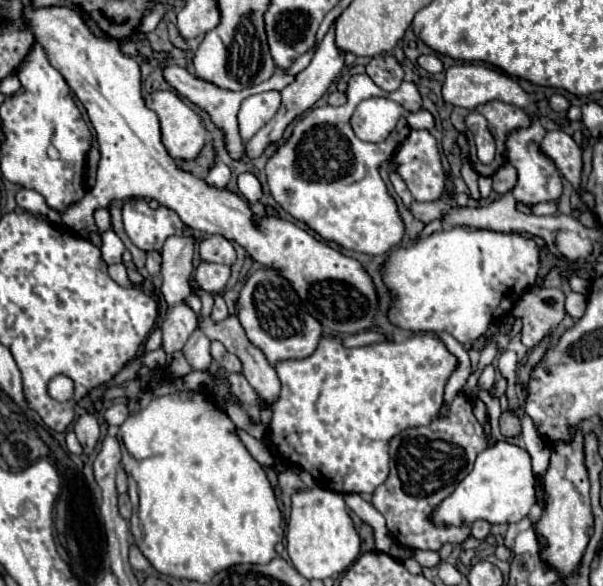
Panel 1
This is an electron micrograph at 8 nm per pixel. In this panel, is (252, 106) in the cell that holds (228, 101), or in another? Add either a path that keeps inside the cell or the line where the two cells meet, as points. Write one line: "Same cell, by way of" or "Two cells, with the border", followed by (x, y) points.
Two cells, with the border (244, 144), (240, 136), (238, 126), (238, 112), (240, 111), (242, 102), (246, 100), (248, 96), (254, 94), (259, 94), (268, 90), (280, 91)

